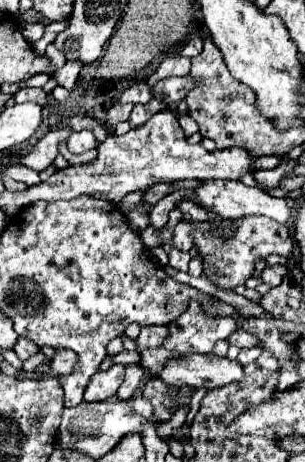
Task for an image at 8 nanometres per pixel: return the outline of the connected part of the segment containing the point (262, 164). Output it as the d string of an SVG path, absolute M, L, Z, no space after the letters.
M270 155L257 158L255 161L255 168L257 170L273 169L280 163L282 157L281 155Z

